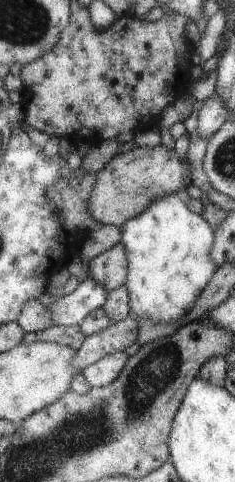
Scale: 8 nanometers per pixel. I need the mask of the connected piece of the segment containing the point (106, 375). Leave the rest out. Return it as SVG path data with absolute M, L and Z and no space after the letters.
M124 351L106 354L81 370L91 387L102 387L116 380L128 356Z

